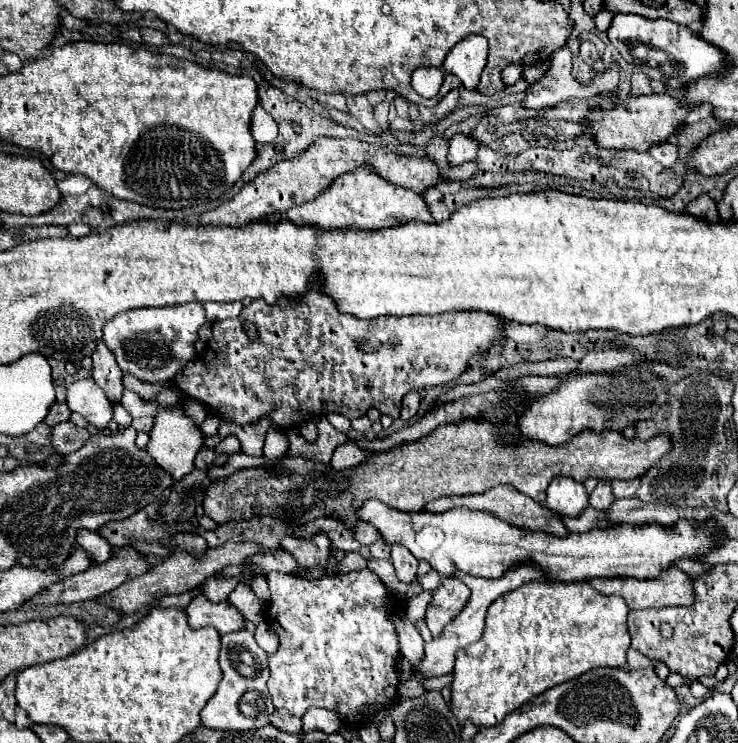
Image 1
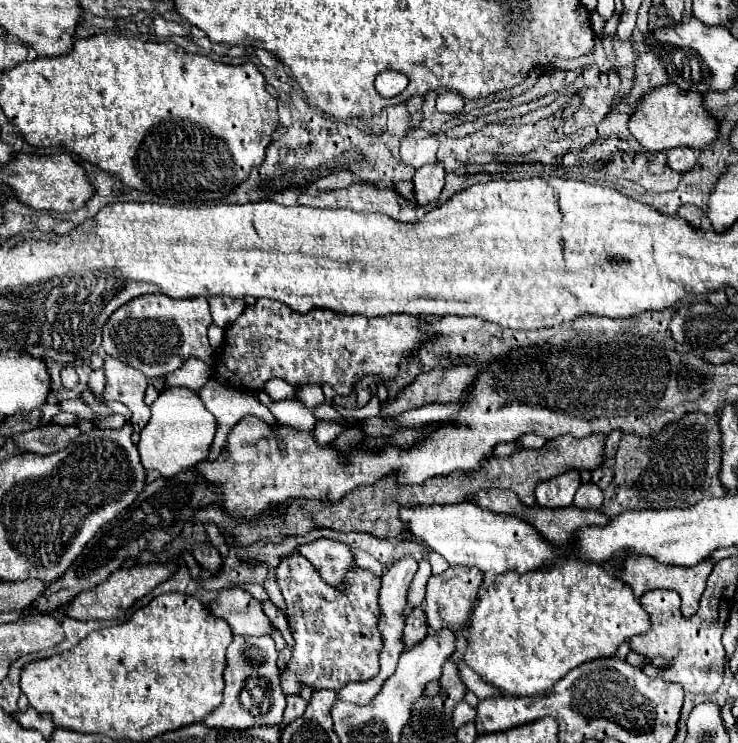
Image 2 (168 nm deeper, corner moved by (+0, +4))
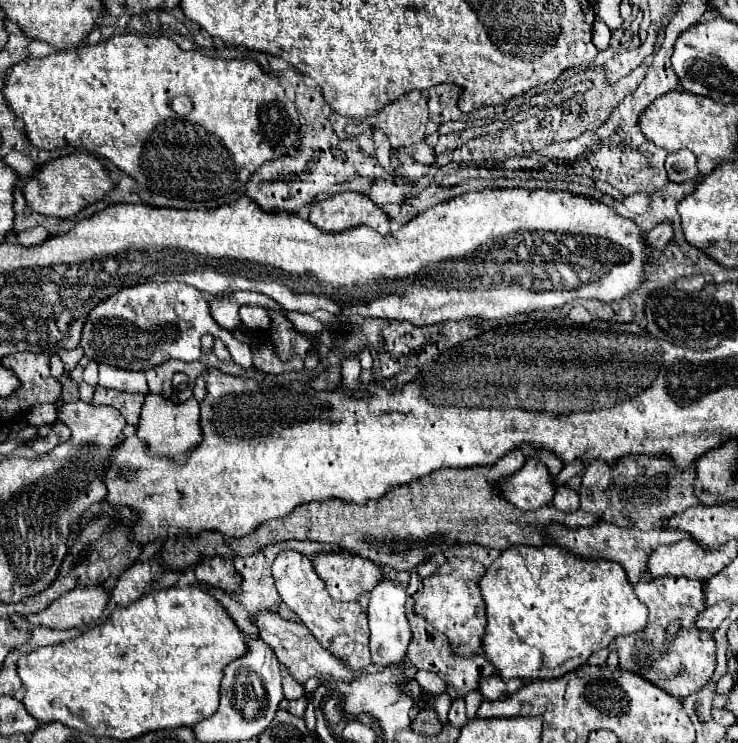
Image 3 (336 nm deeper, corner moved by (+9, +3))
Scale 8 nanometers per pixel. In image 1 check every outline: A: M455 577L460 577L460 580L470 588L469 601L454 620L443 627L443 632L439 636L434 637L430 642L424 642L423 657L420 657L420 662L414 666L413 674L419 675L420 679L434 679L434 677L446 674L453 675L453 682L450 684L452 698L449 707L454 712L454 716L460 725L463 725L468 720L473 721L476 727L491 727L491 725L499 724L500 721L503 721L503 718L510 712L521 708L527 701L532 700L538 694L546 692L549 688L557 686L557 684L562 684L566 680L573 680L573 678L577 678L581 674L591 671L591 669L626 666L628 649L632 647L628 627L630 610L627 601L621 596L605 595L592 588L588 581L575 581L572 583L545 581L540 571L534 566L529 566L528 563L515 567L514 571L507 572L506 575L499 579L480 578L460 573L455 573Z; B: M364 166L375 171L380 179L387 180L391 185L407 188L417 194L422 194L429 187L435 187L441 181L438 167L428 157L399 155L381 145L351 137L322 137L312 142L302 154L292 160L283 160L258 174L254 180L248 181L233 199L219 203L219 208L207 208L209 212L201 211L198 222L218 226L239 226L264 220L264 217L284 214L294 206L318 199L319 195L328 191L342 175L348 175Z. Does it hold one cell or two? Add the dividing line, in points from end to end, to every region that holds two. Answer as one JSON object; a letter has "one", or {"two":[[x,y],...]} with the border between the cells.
{"A":{"two":[[545,581],[527,581],[499,595],[486,609],[479,637],[455,654],[452,673]]},"B":"one"}

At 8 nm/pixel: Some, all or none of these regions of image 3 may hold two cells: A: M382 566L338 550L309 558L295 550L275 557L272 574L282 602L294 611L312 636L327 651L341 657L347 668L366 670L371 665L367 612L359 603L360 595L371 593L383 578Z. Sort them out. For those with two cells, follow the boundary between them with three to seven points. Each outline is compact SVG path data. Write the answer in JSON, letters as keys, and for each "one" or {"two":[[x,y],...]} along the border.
{"A":{"two":[[311,558],[310,561],[315,573],[324,584],[325,589],[335,599],[357,601]]}}

